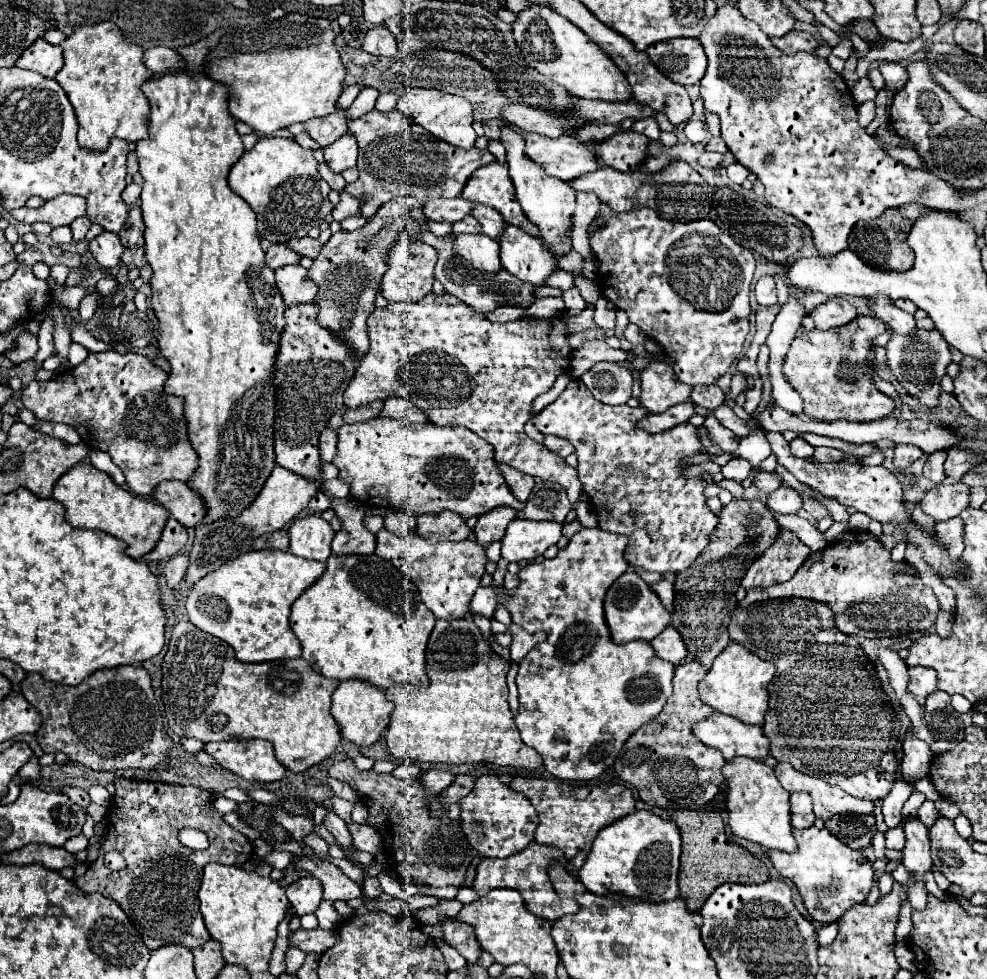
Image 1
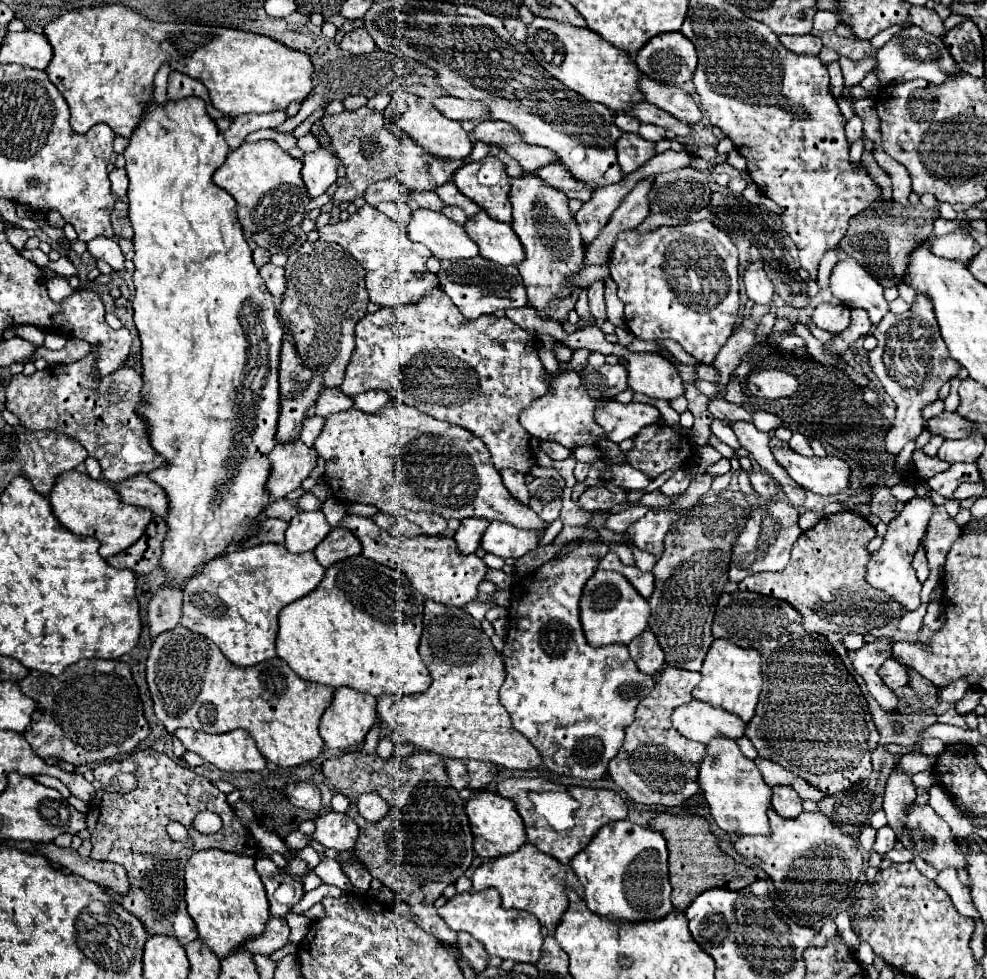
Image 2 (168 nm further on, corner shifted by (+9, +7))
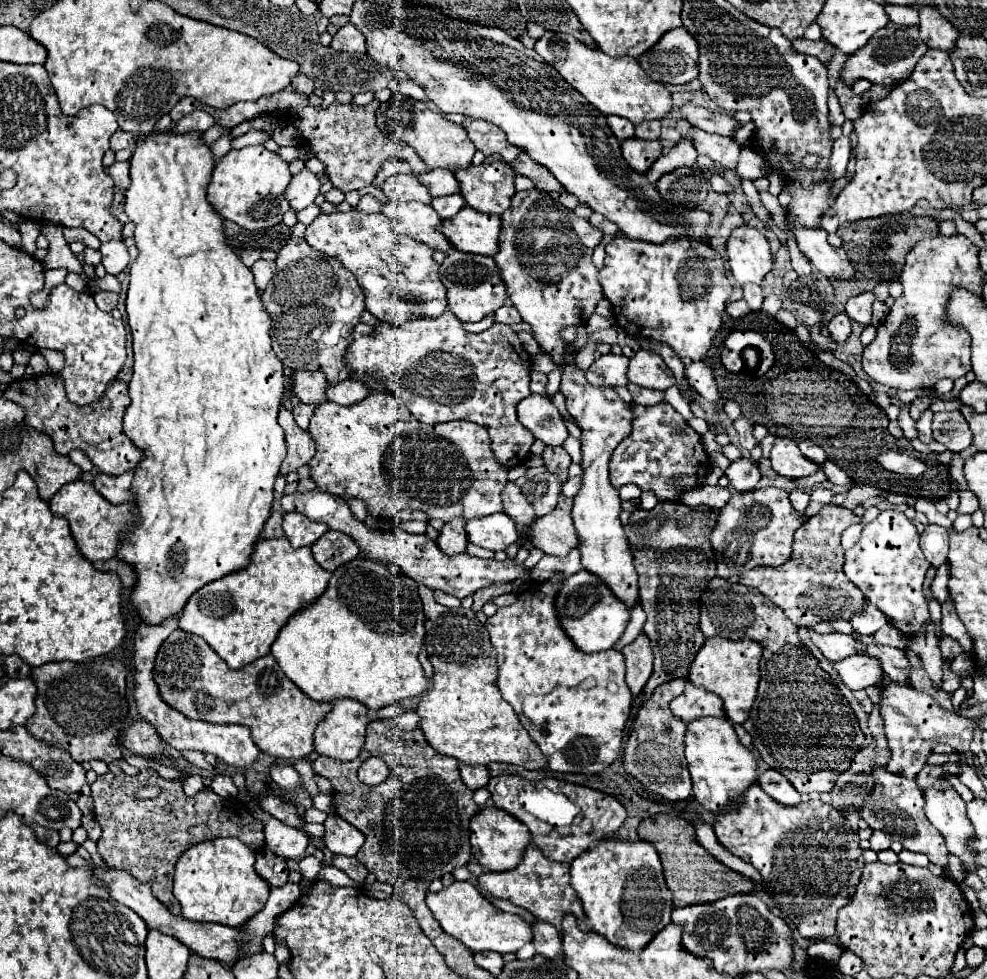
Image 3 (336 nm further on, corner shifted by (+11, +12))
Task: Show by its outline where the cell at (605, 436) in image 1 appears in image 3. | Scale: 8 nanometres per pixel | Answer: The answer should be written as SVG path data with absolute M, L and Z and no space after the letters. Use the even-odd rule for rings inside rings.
M529 395L517 405L519 421L545 445L561 445L567 437L565 421L547 395Z

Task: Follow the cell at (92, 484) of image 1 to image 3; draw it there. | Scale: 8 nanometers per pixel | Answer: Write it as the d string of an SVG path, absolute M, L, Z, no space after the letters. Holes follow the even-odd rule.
M73 481L63 485L53 499L49 501L51 511L57 517L65 517L71 525L71 533L79 545L79 551L89 561L101 561L111 559L117 555L117 539L121 539L121 531L125 529L125 523L131 519L133 505L113 505L109 503L95 487L87 481Z

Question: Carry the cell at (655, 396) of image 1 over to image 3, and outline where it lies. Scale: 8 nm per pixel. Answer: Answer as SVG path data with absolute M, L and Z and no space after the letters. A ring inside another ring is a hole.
M643 349L631 357L627 377L635 385L647 389L661 389L661 391L669 389L675 383L671 369L665 365L661 355Z

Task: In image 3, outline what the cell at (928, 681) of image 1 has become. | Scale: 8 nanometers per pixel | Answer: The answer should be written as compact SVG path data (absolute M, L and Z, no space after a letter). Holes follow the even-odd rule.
M853 655L845 661L833 663L833 667L839 671L843 683L853 691L877 685L885 677L885 673L881 671L881 663L877 663L877 659L869 655Z

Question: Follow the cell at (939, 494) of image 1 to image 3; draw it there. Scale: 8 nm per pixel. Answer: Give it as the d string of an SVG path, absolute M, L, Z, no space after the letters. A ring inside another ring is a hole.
M897 509L883 511L875 521L871 521L861 539L853 549L845 551L845 575L863 591L869 603L883 611L893 623L907 627L897 627L903 633L917 633L921 625L929 619L927 601L923 595L923 577L931 563L923 557L919 547L917 527Z

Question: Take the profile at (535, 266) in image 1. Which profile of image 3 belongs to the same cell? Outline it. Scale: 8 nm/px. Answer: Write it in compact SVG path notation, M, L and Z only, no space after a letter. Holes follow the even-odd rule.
M463 207L455 217L445 219L439 231L457 251L489 257L499 251L501 219L497 215L481 215L479 211Z

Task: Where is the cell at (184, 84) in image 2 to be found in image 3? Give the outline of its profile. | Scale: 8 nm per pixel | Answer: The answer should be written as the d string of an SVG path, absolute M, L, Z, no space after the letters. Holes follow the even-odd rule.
M287 87L285 91L277 93L277 95L271 95L271 97L261 97L257 101L243 101L243 103L235 103L227 109L213 109L213 107L207 107L203 103L199 103L197 99L181 99L173 109L171 109L171 119L173 121L179 121L183 115L195 111L195 109L203 109L207 113L211 113L215 117L215 121L223 127L235 127L237 121L247 121L247 119L255 119L259 117L261 113L265 111L291 111L295 113L295 117L299 119L297 121L297 127L301 131L301 137L307 141L307 145L311 145L311 149L315 151L315 155L327 165L327 175L333 183L333 187L341 189L343 193L347 191L353 191L353 189L363 189L367 187L377 171L381 169L381 165L385 163L385 159L391 159L393 157L399 157L403 159L405 163L411 165L411 171L413 175L421 175L427 171L427 165L421 163L421 157L409 147L405 145L403 149L393 143L391 139L387 139L375 125L375 111L377 111L377 99L373 99L369 105L365 107L357 107L357 105L341 105L341 103L333 103L329 109L321 109L321 107L311 107L305 103L305 97L297 95L293 91L293 87Z

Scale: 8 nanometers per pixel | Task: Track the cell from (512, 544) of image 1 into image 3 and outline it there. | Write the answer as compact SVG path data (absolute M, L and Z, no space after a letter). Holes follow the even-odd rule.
M493 513L489 517L471 519L467 521L465 531L471 543L491 551L505 551L509 545L519 543L513 519L509 519L509 515L505 513Z

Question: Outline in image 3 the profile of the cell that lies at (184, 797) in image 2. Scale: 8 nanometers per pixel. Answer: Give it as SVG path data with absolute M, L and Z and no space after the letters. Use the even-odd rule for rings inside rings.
M141 769L137 775L105 773L91 785L93 813L103 829L97 841L97 851L109 867L129 871L141 883L151 885L151 893L173 915L181 915L179 903L171 893L173 871L177 859L197 843L217 837L237 837L255 853L265 847L263 825L253 819L249 809L237 799L219 797L213 789L205 787L195 797L187 797L183 791L183 779L165 779L155 769ZM155 785L161 793L155 799L137 799L135 793L143 787Z

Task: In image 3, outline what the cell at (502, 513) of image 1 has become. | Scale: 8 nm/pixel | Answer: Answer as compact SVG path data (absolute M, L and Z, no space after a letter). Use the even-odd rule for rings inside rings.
M453 519L453 521L445 523L441 529L441 535L437 537L437 545L447 555L463 553L467 543L469 543L469 539L465 539L465 519Z

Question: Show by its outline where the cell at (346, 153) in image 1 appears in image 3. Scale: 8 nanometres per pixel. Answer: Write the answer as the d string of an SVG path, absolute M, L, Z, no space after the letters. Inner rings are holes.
M303 167L303 171L293 175L293 179L285 191L285 197L289 199L291 209L301 211L315 201L315 197L319 195L319 189L321 189L319 177L313 171L309 171L307 167Z

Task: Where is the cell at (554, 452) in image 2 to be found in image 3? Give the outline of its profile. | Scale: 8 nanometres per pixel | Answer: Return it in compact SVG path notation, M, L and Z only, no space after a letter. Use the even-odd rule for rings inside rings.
M561 445L559 447L545 447L543 459L545 459L547 471L559 475L561 481L567 481L567 469L571 465L571 457Z

